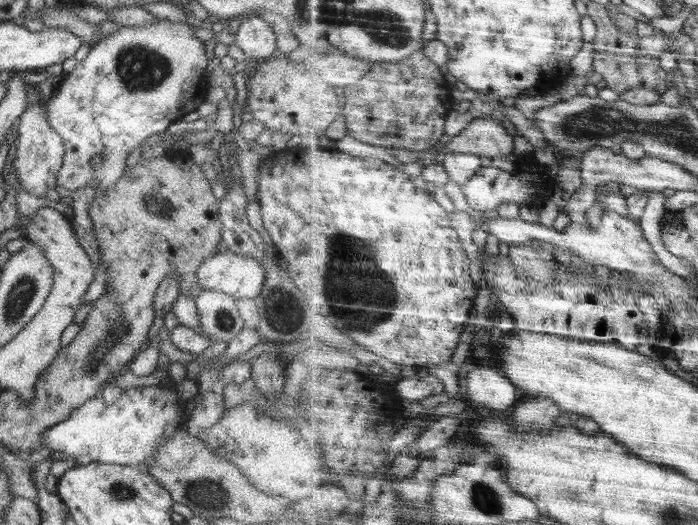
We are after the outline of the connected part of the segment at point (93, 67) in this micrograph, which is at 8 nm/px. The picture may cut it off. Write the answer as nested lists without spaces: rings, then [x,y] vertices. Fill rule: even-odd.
[[[156,17],[146,26],[122,26],[94,43],[86,58],[78,61],[72,72],[65,73],[51,98],[44,102],[45,119],[63,138],[65,148],[57,184],[71,191],[92,186],[96,195],[114,188],[142,141],[164,132],[169,124],[195,111],[206,100],[210,89],[207,66],[204,42],[182,21]],[[98,154],[103,156],[103,161],[95,167],[90,161]]]

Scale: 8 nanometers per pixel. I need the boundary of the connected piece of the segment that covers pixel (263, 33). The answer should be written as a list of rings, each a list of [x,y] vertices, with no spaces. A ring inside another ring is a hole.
[[[257,14],[245,16],[234,35],[234,47],[241,51],[251,64],[278,54],[276,33]]]

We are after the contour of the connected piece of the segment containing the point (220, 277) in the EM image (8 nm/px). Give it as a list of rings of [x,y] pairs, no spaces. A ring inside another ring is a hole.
[[[230,251],[217,252],[206,258],[198,268],[198,283],[204,291],[219,291],[238,298],[255,300],[264,288],[266,267],[249,257]]]

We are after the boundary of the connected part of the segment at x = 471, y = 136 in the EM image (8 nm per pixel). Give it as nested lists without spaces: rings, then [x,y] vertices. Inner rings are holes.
[[[474,119],[472,124],[447,143],[444,152],[479,154],[489,160],[494,156],[514,157],[514,135],[496,119]]]

